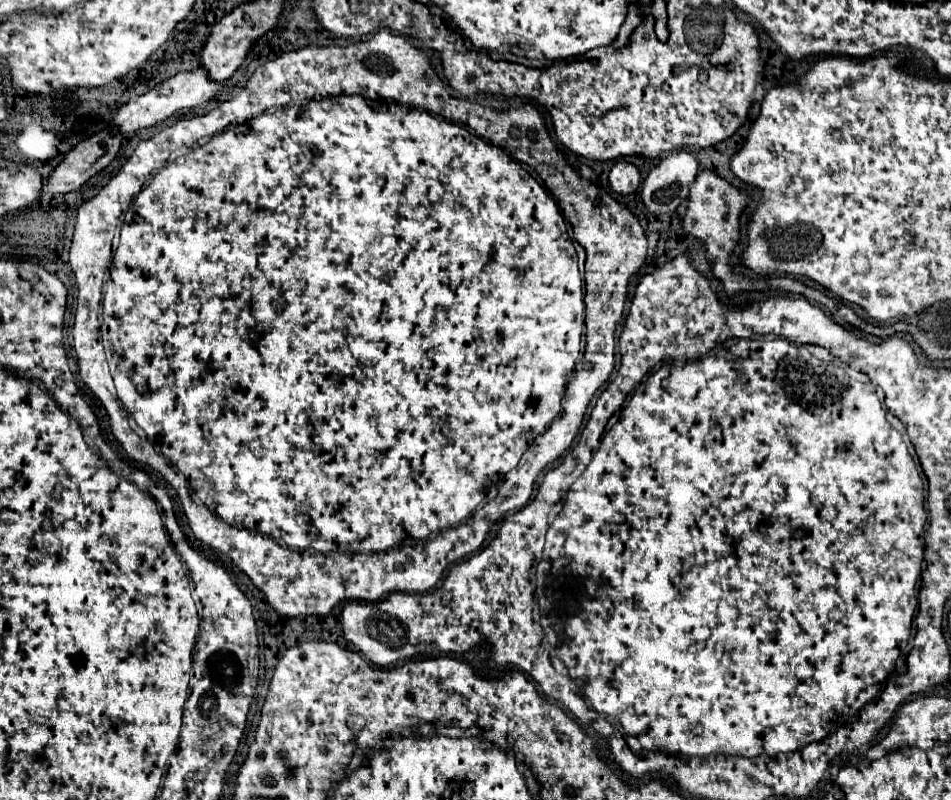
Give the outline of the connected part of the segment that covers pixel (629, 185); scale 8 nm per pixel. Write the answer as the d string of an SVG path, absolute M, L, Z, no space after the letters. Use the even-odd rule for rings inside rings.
M618 162L608 174L608 182L616 194L632 194L640 184L640 170L628 162Z

